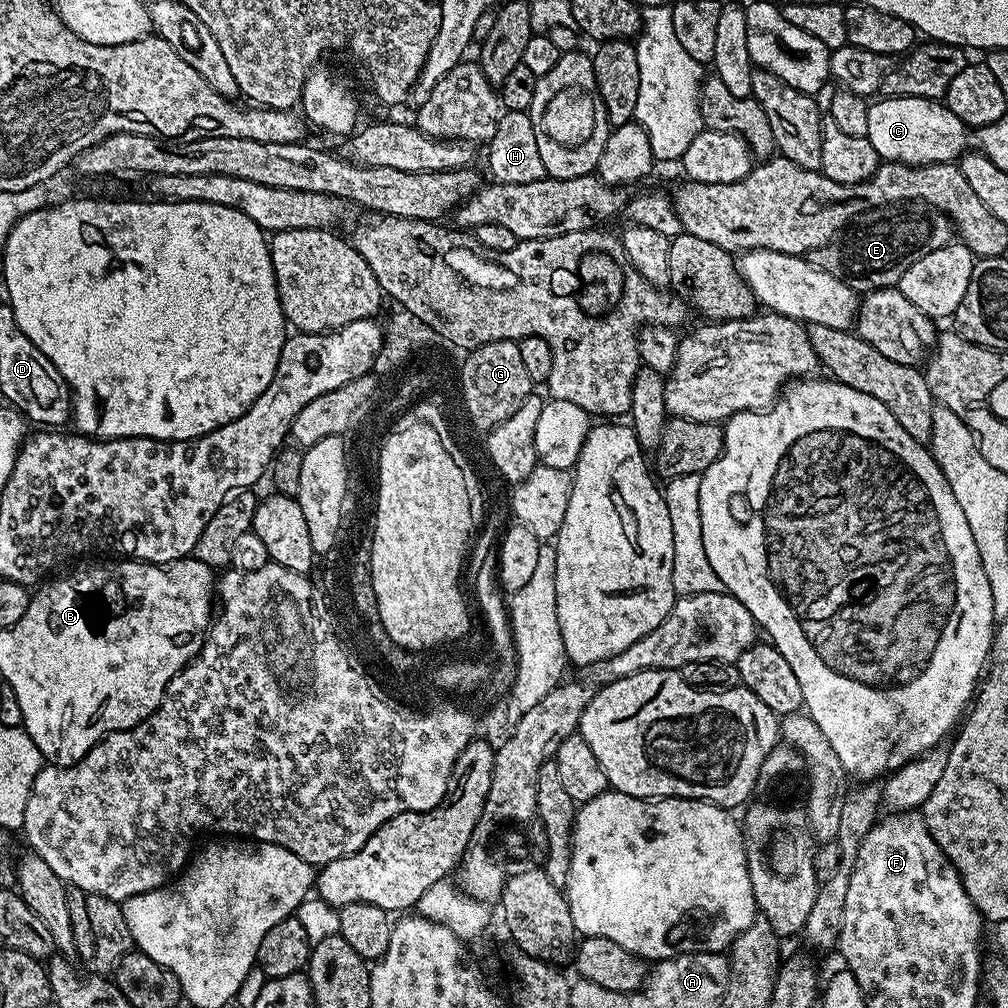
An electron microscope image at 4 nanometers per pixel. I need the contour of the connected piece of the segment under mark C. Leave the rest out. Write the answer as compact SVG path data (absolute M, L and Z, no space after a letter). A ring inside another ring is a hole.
M880 98L868 110L867 138L878 150L881 161L897 164L946 164L959 161L965 152L969 151L968 135L970 129L956 116L949 113L943 106L934 106L930 100L890 100Z

